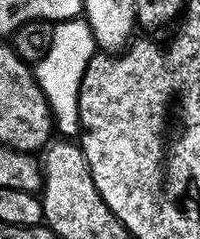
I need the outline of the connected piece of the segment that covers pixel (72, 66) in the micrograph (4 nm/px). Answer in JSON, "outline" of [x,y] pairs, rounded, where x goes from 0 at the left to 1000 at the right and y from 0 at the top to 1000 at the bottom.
{"outline":[[[420,79],[290,88],[265,105],[255,197],[235,197],[235,230],[215,230],[215,247],[180,259],[185,356],[230,406],[280,552],[310,577],[365,582],[405,552],[395,364],[415,347],[415,297],[435,297],[435,264],[455,264],[480,218],[490,218],[485,172]]]}

